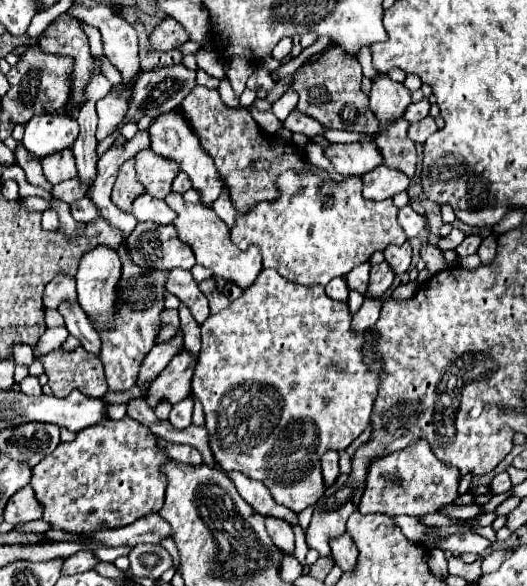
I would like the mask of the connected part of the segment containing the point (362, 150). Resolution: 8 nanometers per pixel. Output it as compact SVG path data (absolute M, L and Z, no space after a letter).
M330 143L324 147L324 155L344 177L364 175L382 163L382 155L374 143Z

